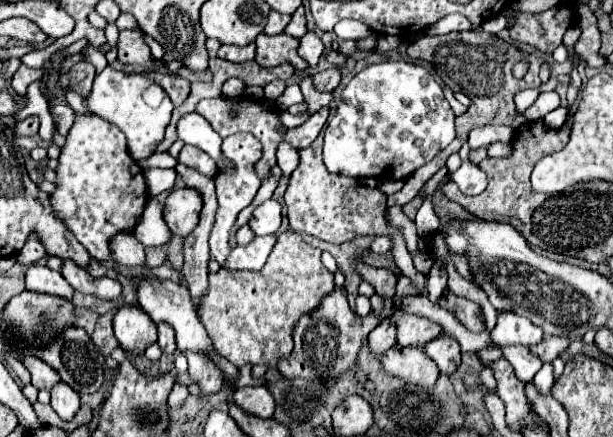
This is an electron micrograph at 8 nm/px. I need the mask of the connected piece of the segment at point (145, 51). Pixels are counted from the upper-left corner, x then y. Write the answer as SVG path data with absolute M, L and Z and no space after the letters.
M121 31L119 35L119 55L117 59L121 63L137 63L137 65L143 65L147 67L149 71L159 71L159 73L167 73L167 75L175 75L167 69L165 61L163 59L155 59L149 51L149 47L145 45L143 37L139 31Z

